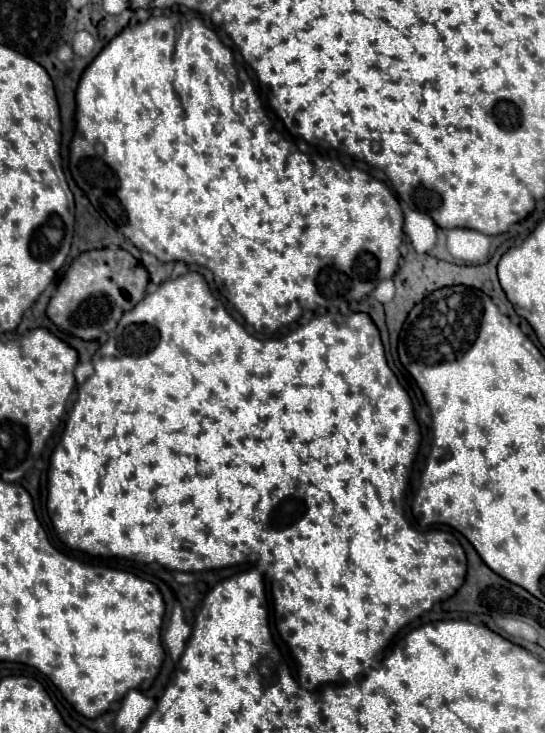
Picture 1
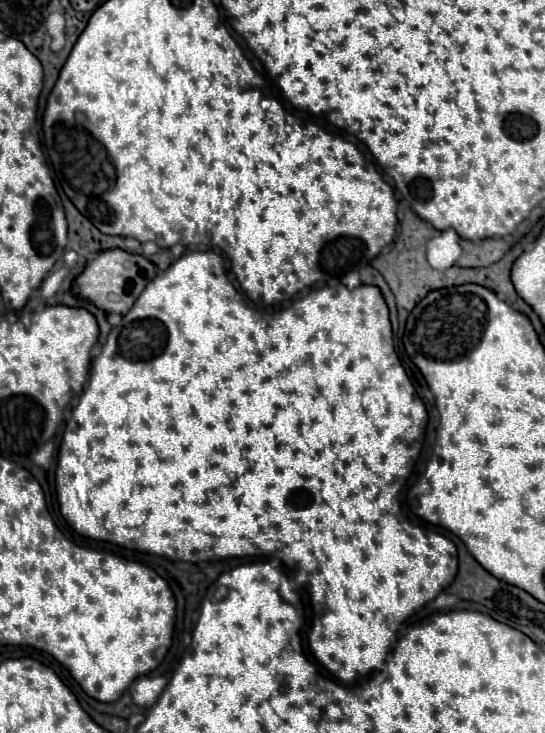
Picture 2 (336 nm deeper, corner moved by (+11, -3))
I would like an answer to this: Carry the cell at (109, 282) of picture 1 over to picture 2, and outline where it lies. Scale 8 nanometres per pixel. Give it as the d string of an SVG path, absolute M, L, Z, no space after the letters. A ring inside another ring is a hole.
M113 248L113 250L99 252L91 262L87 262L83 272L73 280L73 294L95 304L105 314L125 316L131 310L137 296L155 276L157 276L157 268L145 256L129 254L125 250Z

